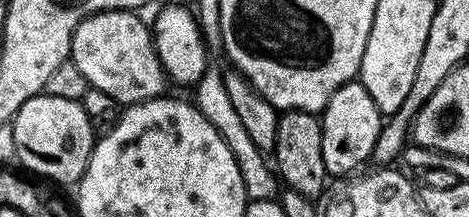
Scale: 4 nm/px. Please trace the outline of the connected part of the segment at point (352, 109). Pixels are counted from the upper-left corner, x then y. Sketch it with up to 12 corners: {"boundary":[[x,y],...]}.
{"boundary":[[358,79],[329,98],[321,119],[328,177],[374,157],[385,123]]}

